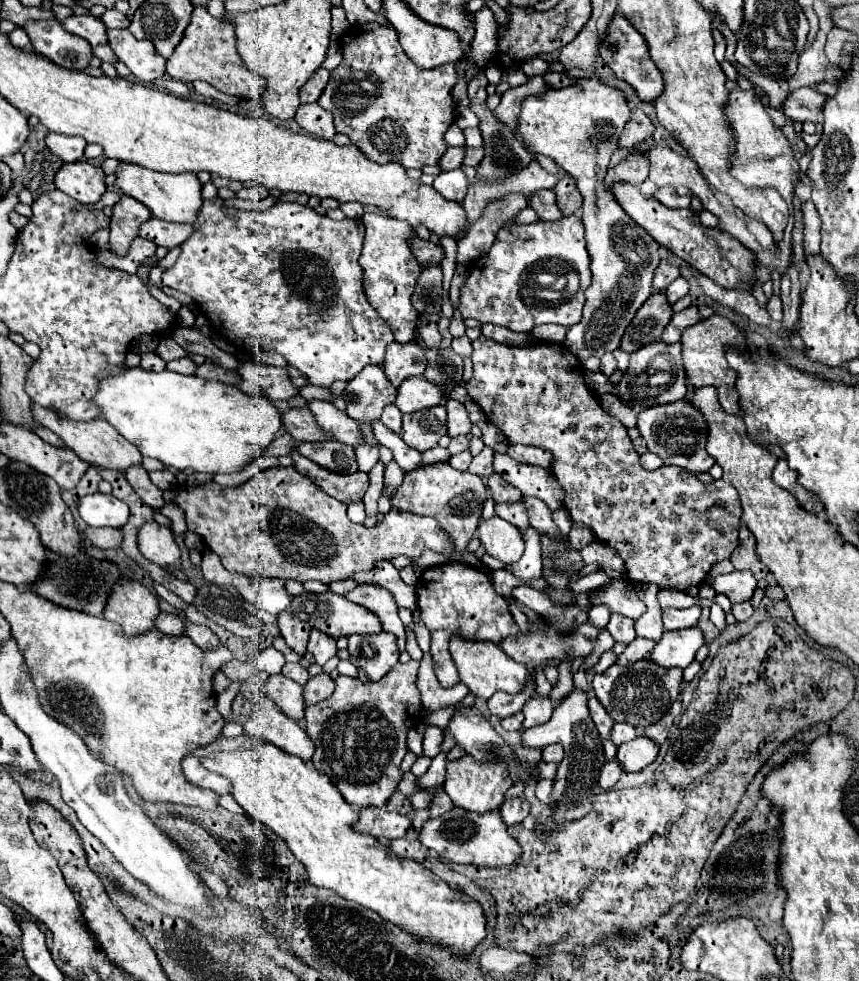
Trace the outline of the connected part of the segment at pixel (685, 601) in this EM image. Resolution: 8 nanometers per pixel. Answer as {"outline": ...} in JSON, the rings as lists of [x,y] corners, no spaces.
{"outline":[[[661,589],[657,593],[657,601],[659,601],[661,609],[667,609],[667,607],[685,609],[685,607],[693,607],[695,605],[695,597],[691,597],[685,591],[679,591],[679,589]]]}

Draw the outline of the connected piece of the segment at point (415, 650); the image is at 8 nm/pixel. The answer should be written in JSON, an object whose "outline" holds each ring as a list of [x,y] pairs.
{"outline":[[[407,627],[405,631],[407,631],[407,653],[411,655],[411,659],[415,659],[415,661],[421,661],[421,657],[423,657],[423,651],[421,651],[421,647],[417,645],[415,631],[413,631],[411,627]]]}

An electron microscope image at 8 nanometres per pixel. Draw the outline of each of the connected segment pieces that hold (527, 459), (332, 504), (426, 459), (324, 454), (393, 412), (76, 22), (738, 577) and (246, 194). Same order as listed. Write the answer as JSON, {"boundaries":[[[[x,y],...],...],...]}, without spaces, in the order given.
{"boundaries":[[[[509,445],[507,455],[513,457],[515,461],[529,463],[529,465],[539,465],[539,467],[545,467],[545,469],[549,469],[551,461],[553,461],[553,457],[547,449],[531,447],[531,445]]],[[[271,467],[257,473],[253,479],[239,487],[221,487],[215,481],[205,483],[201,487],[177,487],[177,501],[175,501],[187,515],[187,529],[197,533],[205,545],[221,557],[221,563],[231,573],[241,573],[249,577],[279,577],[279,579],[295,579],[295,581],[321,581],[333,583],[351,579],[353,573],[371,571],[381,561],[393,561],[397,555],[405,555],[411,561],[417,561],[425,551],[435,551],[445,557],[447,561],[461,561],[465,565],[477,567],[485,571],[483,563],[477,559],[475,553],[457,553],[455,543],[433,517],[423,517],[415,513],[407,513],[401,509],[391,509],[385,513],[383,521],[375,527],[365,527],[363,523],[353,523],[345,509],[347,505],[337,501],[335,497],[323,493],[309,477],[297,473],[293,467]]],[[[433,447],[423,453],[423,465],[435,465],[435,463],[447,463],[449,461],[449,451],[443,447]]],[[[317,441],[317,443],[299,443],[297,451],[315,461],[321,467],[327,467],[337,473],[353,473],[357,471],[355,463],[355,451],[353,447],[341,445],[337,441]]],[[[389,405],[389,407],[383,411],[381,421],[383,421],[383,425],[389,427],[391,431],[401,433],[401,411],[399,411],[395,405]]],[[[71,15],[63,21],[63,29],[67,33],[87,39],[91,45],[99,45],[99,43],[107,41],[103,21],[97,17],[91,17],[91,15]]],[[[733,571],[729,575],[719,575],[719,577],[709,577],[707,579],[711,587],[717,593],[723,593],[729,597],[731,603],[737,601],[747,601],[751,599],[753,591],[757,589],[757,581],[751,571]]],[[[251,187],[251,189],[241,189],[239,193],[235,193],[235,197],[239,199],[251,199],[251,201],[257,201],[257,199],[265,199],[269,193],[265,187]]]]}

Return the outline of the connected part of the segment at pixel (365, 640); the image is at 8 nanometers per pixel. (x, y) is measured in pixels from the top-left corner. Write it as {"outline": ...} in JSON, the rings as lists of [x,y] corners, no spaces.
{"outline":[[[385,631],[373,635],[351,635],[349,661],[361,667],[367,677],[377,681],[399,661],[397,637]]]}

